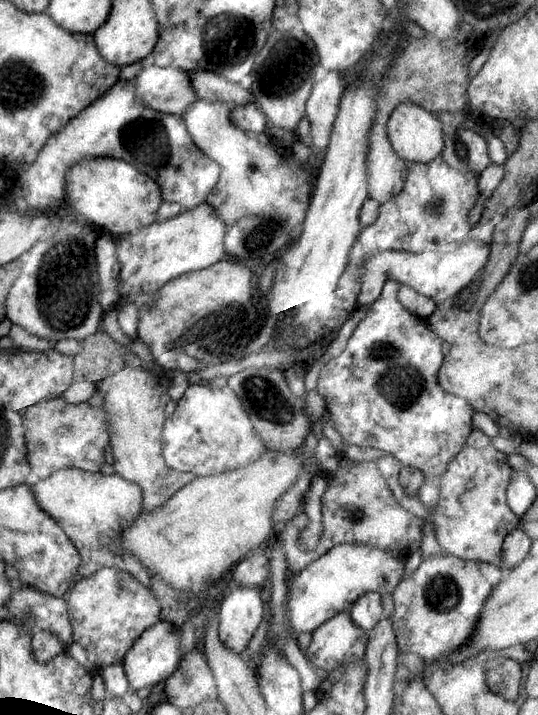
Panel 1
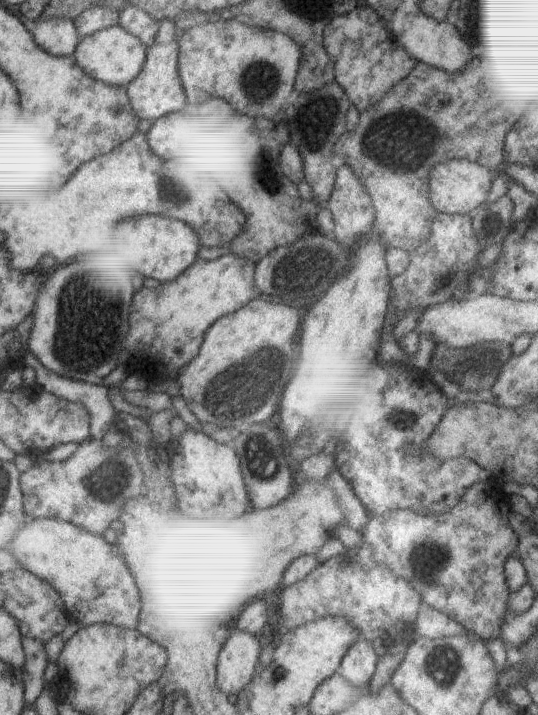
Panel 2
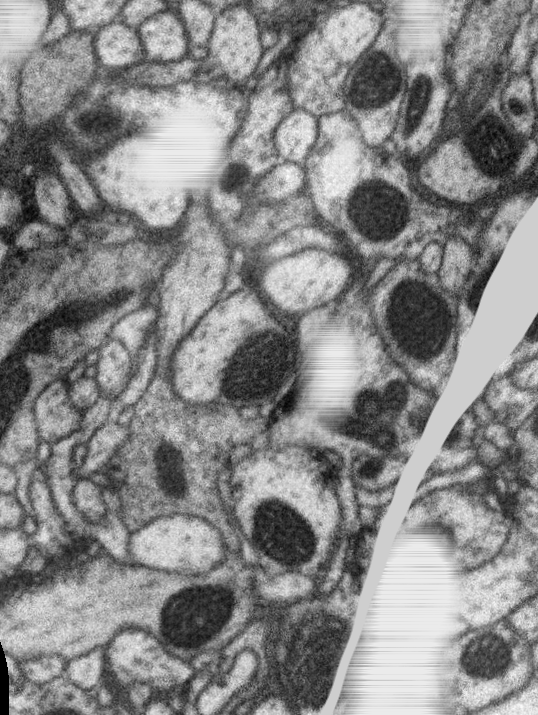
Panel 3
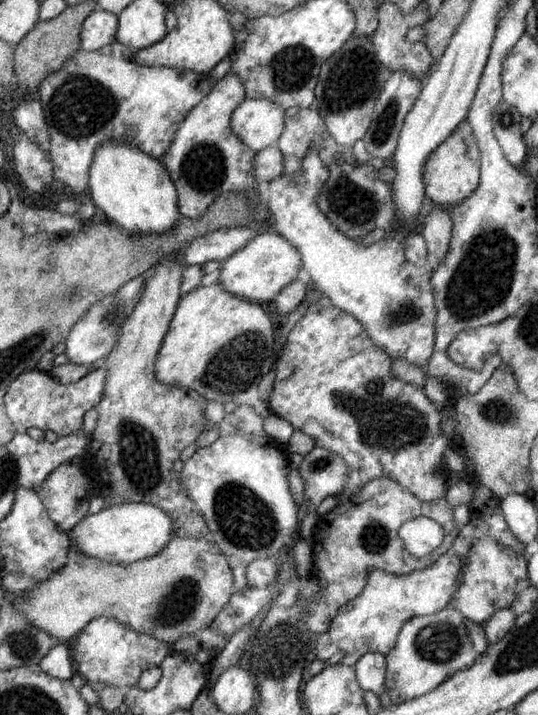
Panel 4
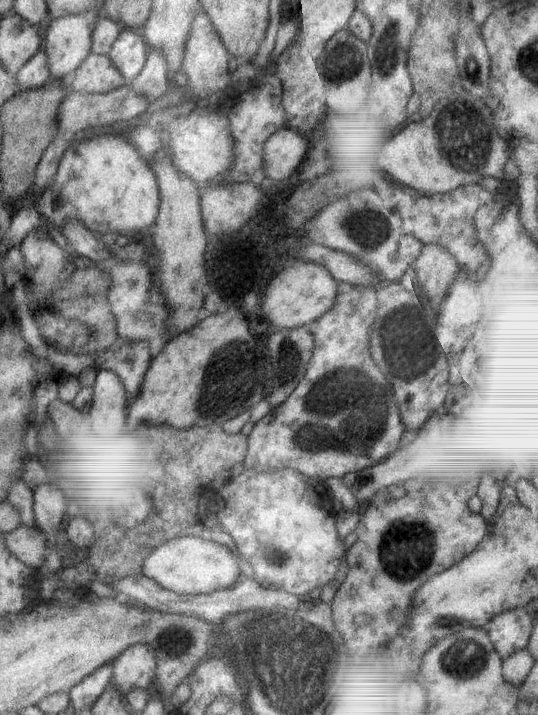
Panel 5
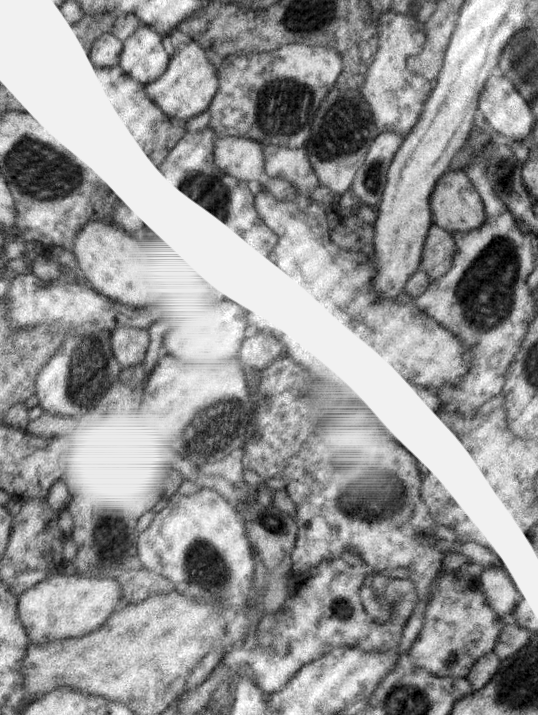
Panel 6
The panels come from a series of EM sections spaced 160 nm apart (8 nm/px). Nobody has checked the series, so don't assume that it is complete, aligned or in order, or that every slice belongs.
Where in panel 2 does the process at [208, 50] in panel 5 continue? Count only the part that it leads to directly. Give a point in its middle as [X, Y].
[158, 91]

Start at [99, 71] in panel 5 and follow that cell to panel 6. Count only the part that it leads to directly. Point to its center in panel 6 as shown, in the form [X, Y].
[108, 52]

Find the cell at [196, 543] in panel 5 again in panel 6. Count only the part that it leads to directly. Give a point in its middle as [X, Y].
[58, 608]

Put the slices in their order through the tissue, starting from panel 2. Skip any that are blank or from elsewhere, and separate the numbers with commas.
2, 1, 6, 4, 3, 5

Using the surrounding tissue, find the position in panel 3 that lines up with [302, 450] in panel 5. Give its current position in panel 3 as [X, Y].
[318, 433]

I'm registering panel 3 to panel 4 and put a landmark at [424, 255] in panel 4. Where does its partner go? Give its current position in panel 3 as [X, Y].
[437, 257]

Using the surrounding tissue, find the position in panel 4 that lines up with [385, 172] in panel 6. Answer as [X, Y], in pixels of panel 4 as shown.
[385, 137]

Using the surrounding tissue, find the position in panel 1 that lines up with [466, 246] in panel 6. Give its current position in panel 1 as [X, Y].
[417, 173]

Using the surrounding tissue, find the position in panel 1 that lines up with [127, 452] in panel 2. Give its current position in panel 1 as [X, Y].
[123, 395]

